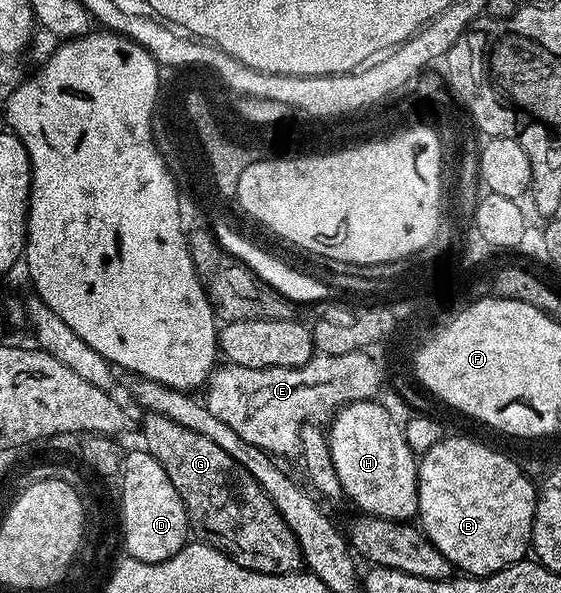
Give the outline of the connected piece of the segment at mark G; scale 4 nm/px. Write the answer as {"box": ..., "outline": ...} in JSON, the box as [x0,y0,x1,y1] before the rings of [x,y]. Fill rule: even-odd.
{"box":[143,412,303,575],"outline":[[[147,412],[143,418],[143,446],[168,473],[169,481],[184,501],[187,524],[193,534],[195,531],[195,536],[201,542],[209,544],[214,550],[224,552],[241,568],[252,572],[289,575],[295,574],[303,566],[301,549],[292,529],[288,527],[279,510],[272,504],[271,498],[264,493],[263,487],[252,477],[248,469],[240,465],[220,445],[213,444],[208,437],[193,433],[192,429],[185,429],[166,415]]]}

